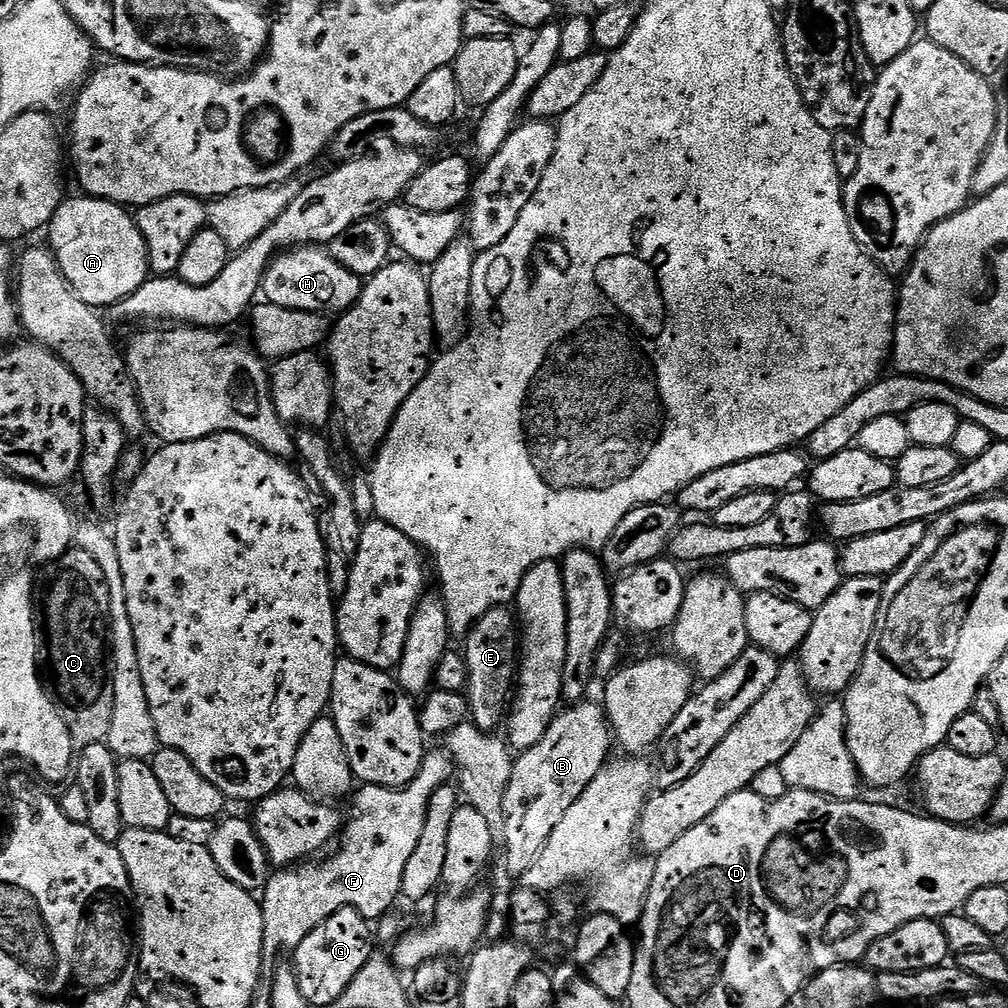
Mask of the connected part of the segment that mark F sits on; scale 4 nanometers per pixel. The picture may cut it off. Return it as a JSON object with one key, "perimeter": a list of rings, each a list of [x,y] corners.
{"perimeter":[[[425,751],[418,774],[410,783],[400,788],[383,788],[377,784],[357,787],[351,797],[352,805],[348,808],[348,816],[346,812],[346,819],[338,837],[340,849],[329,860],[324,860],[321,864],[297,862],[291,866],[281,867],[269,875],[268,884],[262,890],[260,900],[265,957],[280,956],[283,952],[295,953],[296,948],[302,946],[306,936],[318,926],[322,926],[322,922],[326,922],[330,914],[338,914],[338,910],[353,908],[358,910],[358,914],[362,914],[365,920],[376,922],[384,918],[379,916],[386,915],[395,906],[396,899],[401,899],[402,874],[406,871],[406,862],[410,862],[410,857],[418,846],[418,838],[422,836],[422,826],[425,825],[430,798],[436,788],[449,783],[454,776],[451,756],[447,751],[439,751]]]}

